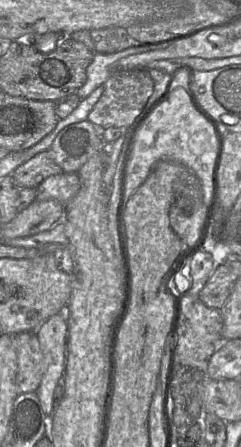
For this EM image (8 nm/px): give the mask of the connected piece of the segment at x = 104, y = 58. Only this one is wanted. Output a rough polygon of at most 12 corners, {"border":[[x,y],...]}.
{"border":[[141,44],[114,53],[95,52],[86,82],[75,94],[81,99],[108,80],[118,60],[155,48]]}

